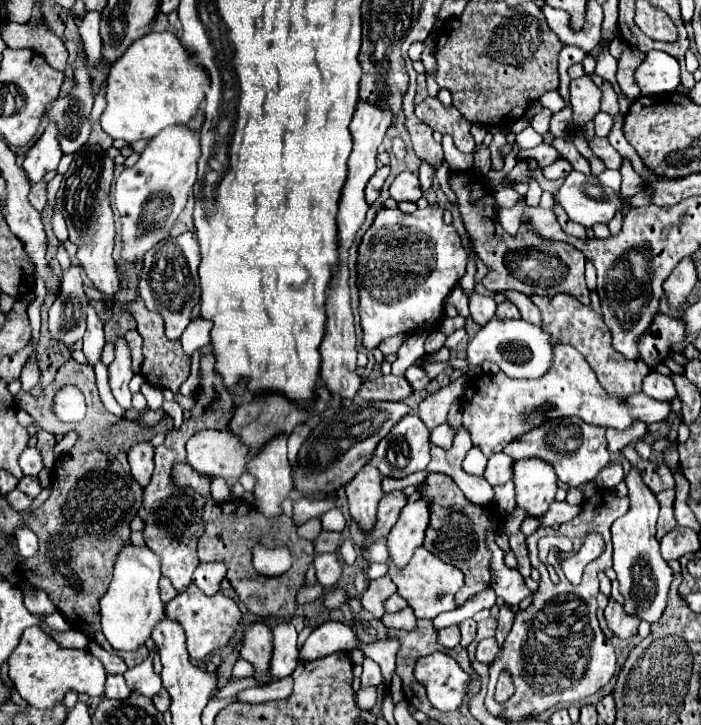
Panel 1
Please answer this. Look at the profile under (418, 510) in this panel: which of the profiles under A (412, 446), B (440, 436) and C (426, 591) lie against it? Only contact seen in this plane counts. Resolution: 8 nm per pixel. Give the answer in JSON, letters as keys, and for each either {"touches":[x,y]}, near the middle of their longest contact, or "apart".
{"A":"apart","B":"apart","C":{"touches":[408,562]}}

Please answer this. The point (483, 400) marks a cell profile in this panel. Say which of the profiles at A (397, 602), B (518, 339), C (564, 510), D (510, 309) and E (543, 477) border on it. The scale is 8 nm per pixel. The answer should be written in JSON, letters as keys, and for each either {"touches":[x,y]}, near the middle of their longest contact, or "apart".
{"A":"apart","B":{"touches":[530,377]},"C":"apart","D":"apart","E":"apart"}

